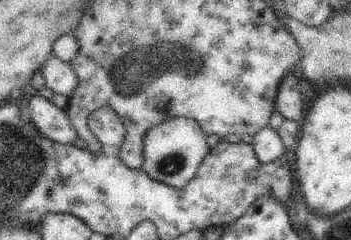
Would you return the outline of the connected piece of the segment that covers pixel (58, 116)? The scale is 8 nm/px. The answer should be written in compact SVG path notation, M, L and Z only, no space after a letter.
M36 92L29 100L28 108L31 110L29 120L42 137L62 145L71 145L77 140L68 114L53 101Z

